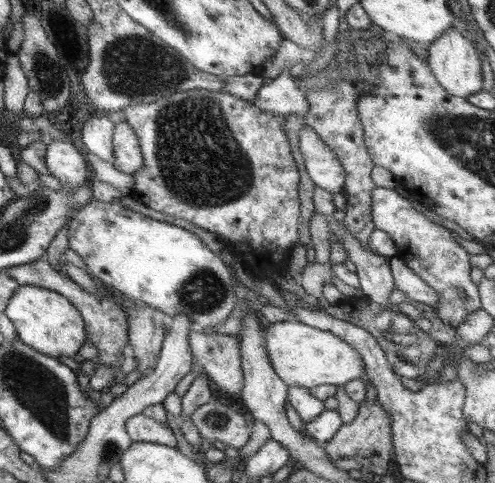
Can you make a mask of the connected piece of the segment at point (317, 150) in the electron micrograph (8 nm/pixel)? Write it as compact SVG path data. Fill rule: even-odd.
M306 124L300 131L299 144L306 170L315 184L332 194L341 192L345 172L331 147Z

